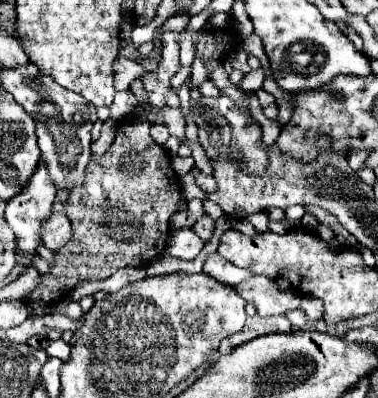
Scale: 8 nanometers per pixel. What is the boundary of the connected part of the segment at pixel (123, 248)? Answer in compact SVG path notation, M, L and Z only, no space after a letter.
M130 113L116 125L116 139L110 145L108 153L102 157L92 157L86 167L86 183L82 187L72 189L68 201L64 203L64 211L72 223L72 241L64 245L56 253L54 265L50 265L50 275L44 275L40 287L30 295L30 301L42 301L46 305L54 305L62 301L78 281L102 281L114 275L122 267L144 267L156 255L164 251L168 231L170 231L170 215L180 209L182 193L178 187L176 173L170 165L170 155L150 137L150 121L142 115Z

